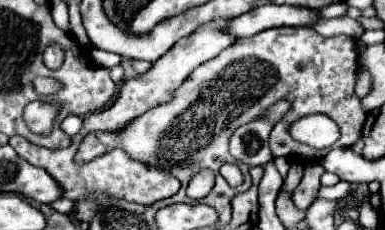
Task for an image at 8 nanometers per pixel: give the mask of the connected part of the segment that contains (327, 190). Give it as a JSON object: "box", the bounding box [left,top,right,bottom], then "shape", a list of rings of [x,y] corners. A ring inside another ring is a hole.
{"box":[319,181,349,201],"shape":[[[339,181],[339,183],[333,185],[333,187],[321,187],[319,197],[325,197],[325,199],[335,201],[335,199],[347,197],[347,193],[349,193],[349,183],[347,183],[347,181]]]}

